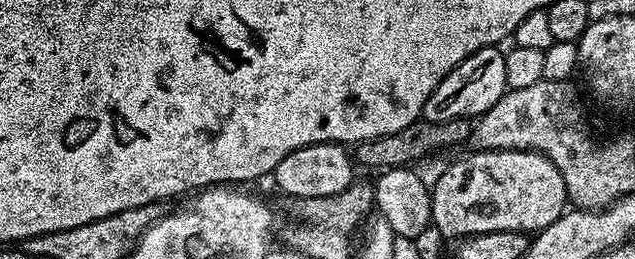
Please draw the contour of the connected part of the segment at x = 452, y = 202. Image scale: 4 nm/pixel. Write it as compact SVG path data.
M474 150L458 158L435 182L430 191L430 216L433 229L446 238L461 239L472 234L497 230L537 232L555 222L568 209L564 176L543 154L534 150Z

